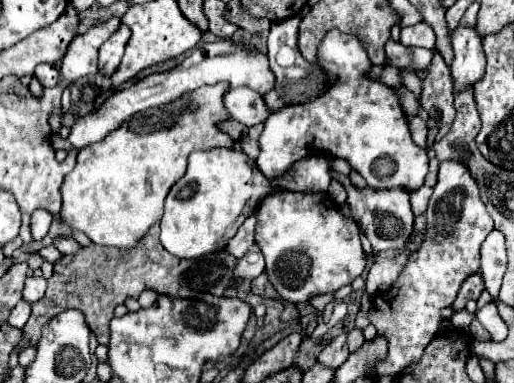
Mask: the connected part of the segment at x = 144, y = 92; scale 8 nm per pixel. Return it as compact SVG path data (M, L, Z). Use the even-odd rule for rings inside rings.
M218 39L214 43L200 43L180 65L172 67L170 71L164 73L152 73L144 79L138 79L134 85L116 91L112 97L108 97L104 101L104 105L96 111L90 113L86 117L78 117L68 139L76 149L82 149L90 143L96 143L100 139L104 139L110 131L114 131L122 121L126 121L128 117L132 117L138 111L146 111L152 107L160 107L166 105L170 101L176 101L178 97L182 97L184 93L190 93L202 85L214 85L226 81L230 85L230 89L234 87L250 87L254 91L258 91L260 95L266 95L270 89L274 89L274 73L270 73L270 65L268 65L268 57L266 53L254 49L254 51L246 51L244 43L240 41L232 41L232 39Z

